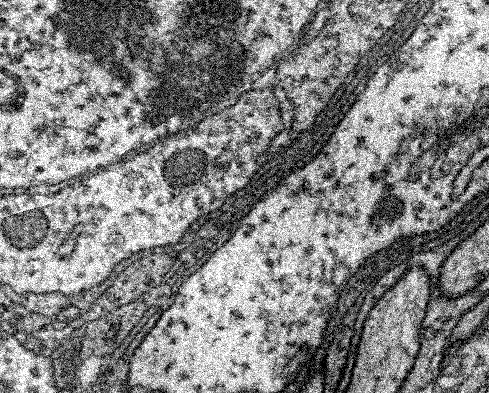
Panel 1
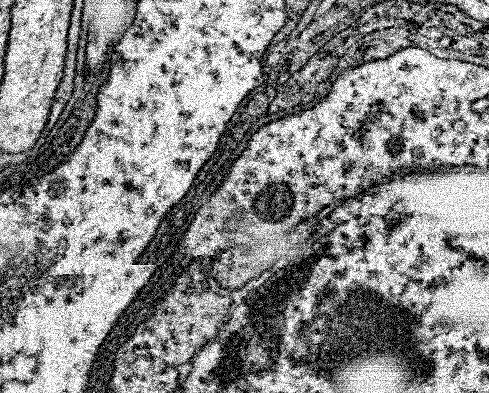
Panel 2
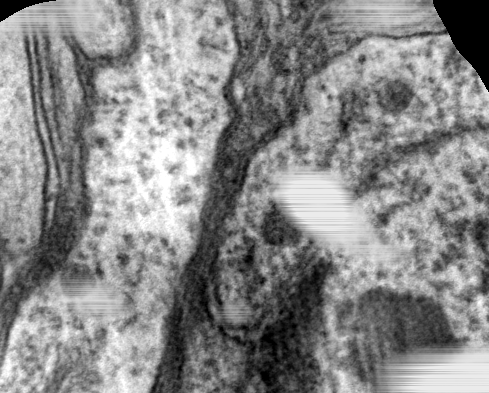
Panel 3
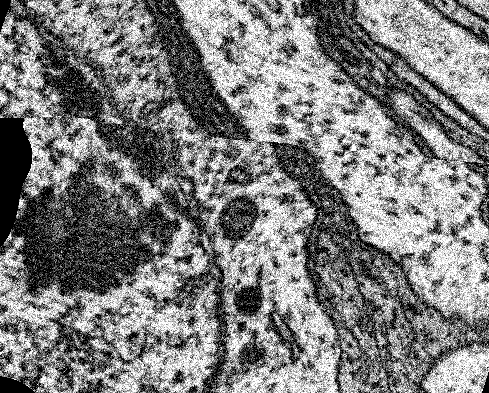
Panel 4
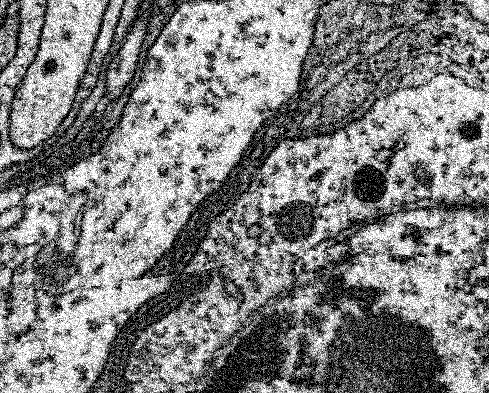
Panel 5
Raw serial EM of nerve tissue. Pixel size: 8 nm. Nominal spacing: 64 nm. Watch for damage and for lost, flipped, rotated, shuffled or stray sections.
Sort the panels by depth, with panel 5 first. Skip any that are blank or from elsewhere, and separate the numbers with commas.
5, 4, 2, 3, 1

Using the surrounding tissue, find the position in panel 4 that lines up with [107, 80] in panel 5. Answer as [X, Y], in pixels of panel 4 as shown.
[394, 83]

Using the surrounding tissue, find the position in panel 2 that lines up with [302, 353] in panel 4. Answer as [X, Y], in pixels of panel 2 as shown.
[383, 102]

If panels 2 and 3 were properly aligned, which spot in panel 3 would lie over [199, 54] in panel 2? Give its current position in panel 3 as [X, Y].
[169, 109]

